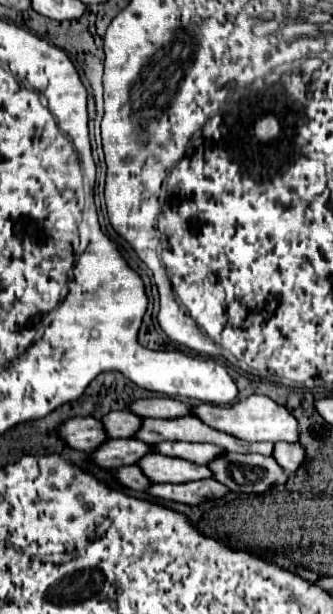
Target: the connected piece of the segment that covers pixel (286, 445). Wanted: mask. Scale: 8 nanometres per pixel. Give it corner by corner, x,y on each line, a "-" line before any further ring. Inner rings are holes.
276,442
272,458
282,466
286,474
292,474
300,464
302,464
302,446
300,444
290,444
290,442

